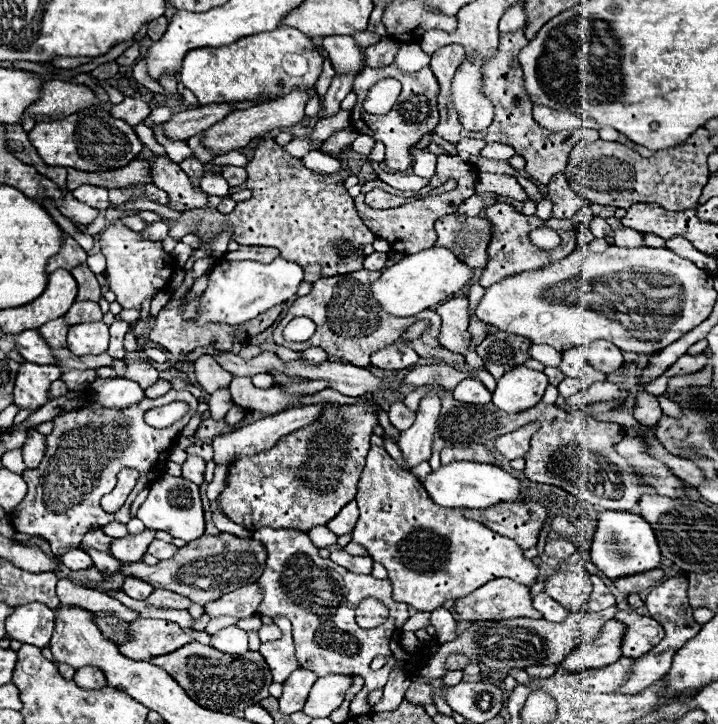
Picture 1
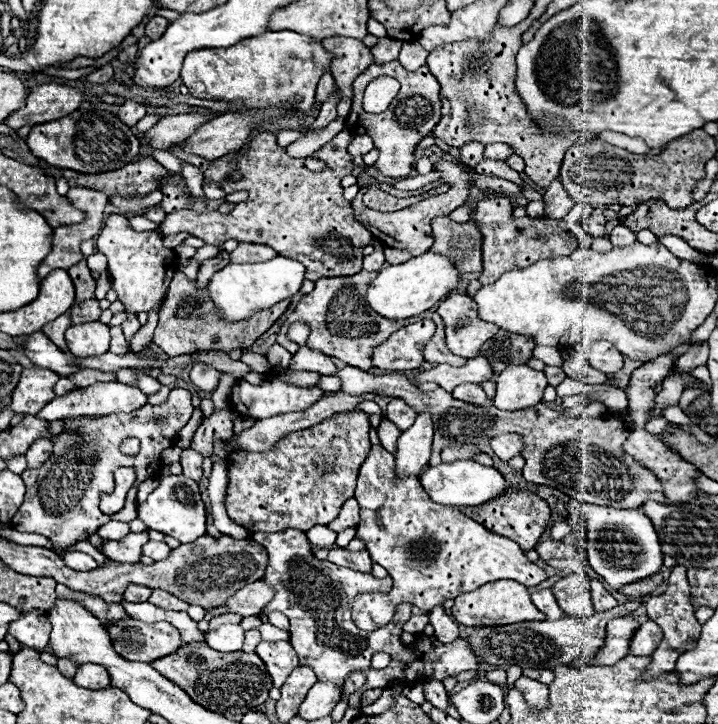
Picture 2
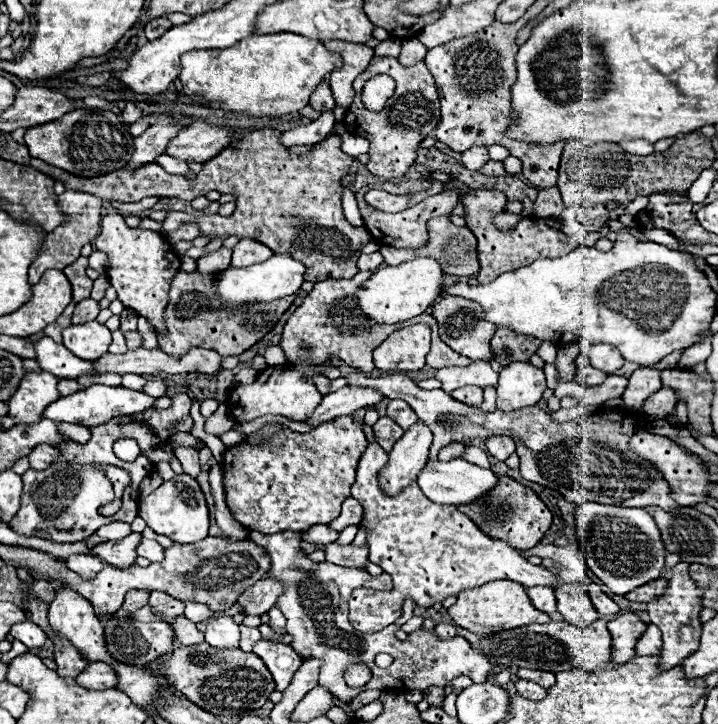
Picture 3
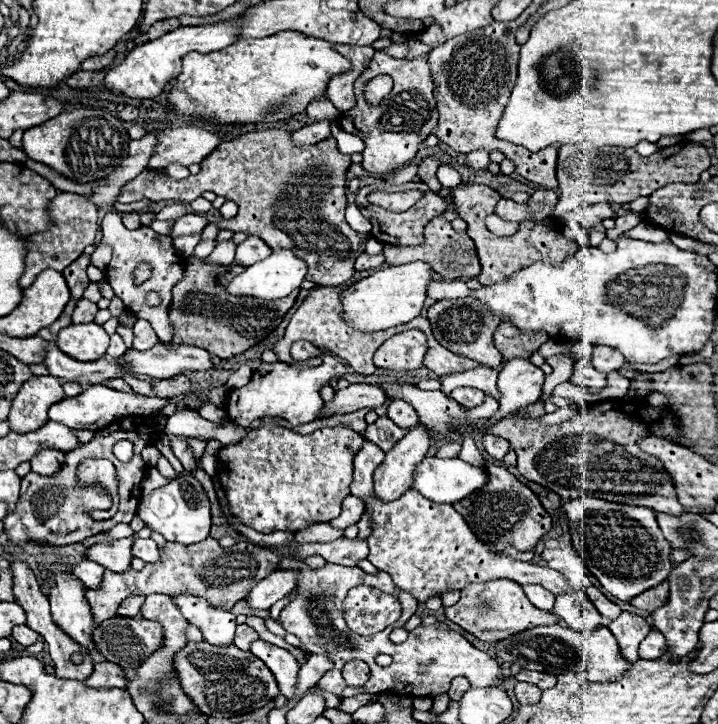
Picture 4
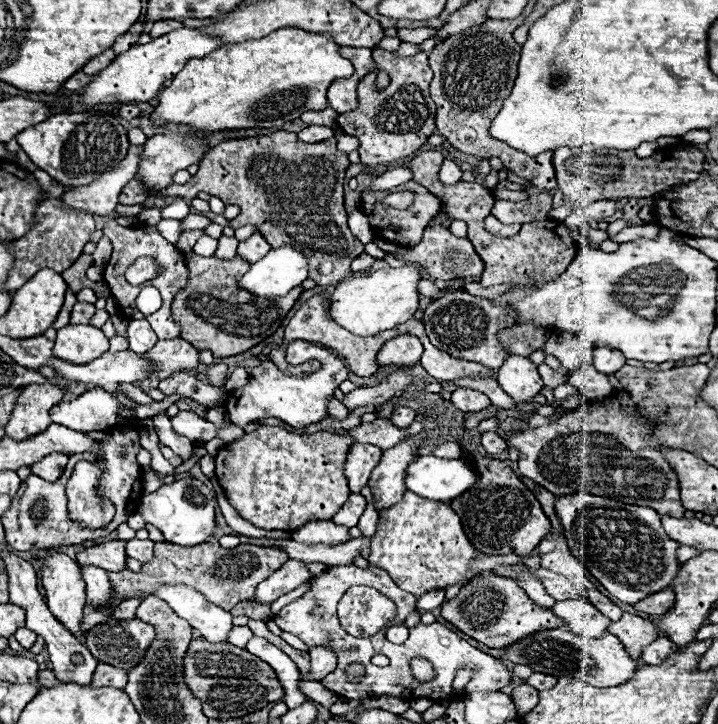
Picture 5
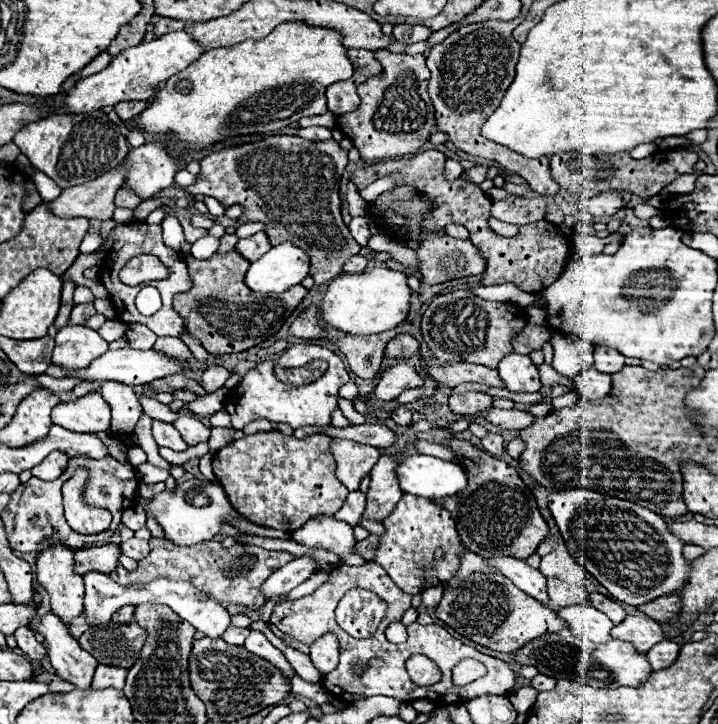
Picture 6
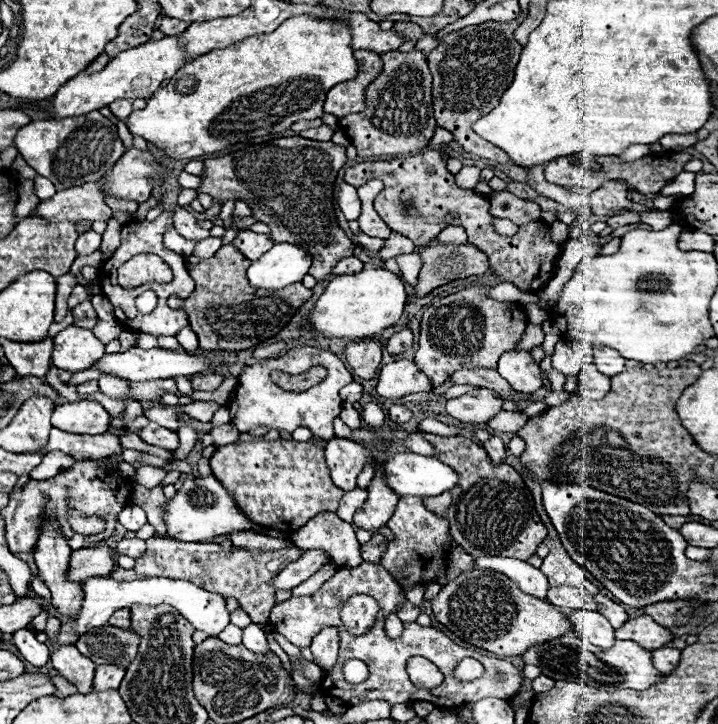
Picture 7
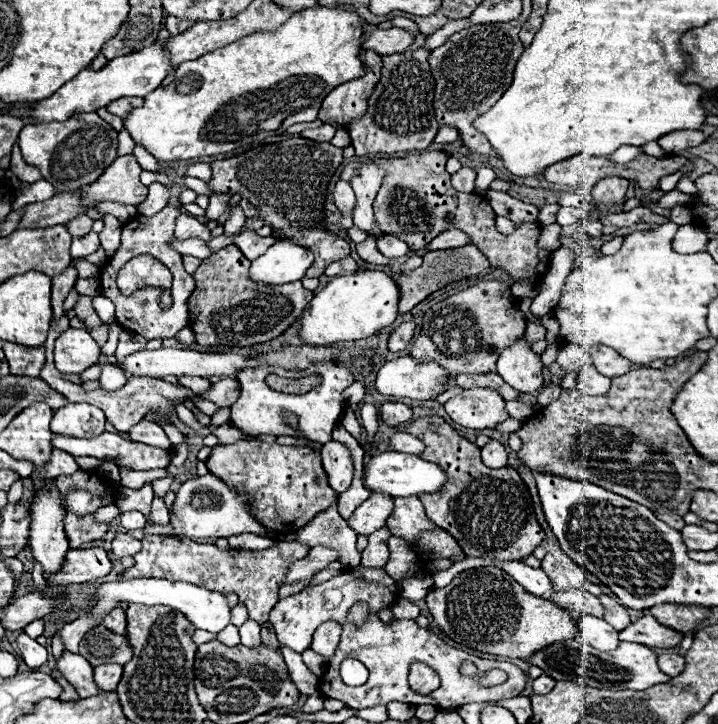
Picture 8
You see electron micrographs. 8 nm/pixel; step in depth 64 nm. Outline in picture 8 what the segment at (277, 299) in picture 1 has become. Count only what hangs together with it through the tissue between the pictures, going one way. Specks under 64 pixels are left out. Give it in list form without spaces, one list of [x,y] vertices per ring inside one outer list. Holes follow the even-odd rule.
[[[278,240],[250,266],[250,278],[262,284],[290,284],[302,280],[312,266],[314,254],[306,246]]]

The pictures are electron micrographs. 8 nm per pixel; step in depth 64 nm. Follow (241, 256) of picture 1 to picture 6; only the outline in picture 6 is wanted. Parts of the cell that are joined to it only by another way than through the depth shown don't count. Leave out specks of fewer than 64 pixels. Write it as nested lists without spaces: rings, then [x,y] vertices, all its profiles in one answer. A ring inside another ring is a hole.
[[[258,232],[254,236],[248,236],[248,238],[242,238],[236,242],[236,250],[250,262],[264,256],[270,248],[272,248],[272,244],[270,244],[266,232]]]

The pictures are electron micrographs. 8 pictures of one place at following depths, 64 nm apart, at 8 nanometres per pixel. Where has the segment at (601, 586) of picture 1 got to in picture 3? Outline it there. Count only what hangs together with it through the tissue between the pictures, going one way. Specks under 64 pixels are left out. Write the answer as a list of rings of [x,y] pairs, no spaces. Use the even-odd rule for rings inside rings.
[[[590,582],[590,584],[586,586],[586,590],[588,590],[590,600],[594,602],[594,606],[596,606],[596,610],[598,610],[600,616],[612,616],[612,614],[618,614],[618,612],[620,612],[620,606],[618,606],[616,602],[612,602],[612,600],[600,590],[598,584]]]

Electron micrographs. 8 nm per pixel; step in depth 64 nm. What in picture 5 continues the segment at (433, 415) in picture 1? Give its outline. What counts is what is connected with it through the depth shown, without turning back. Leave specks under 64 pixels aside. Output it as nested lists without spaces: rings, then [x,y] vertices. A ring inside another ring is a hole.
[[[416,440],[412,442],[398,442],[394,448],[382,454],[382,460],[372,470],[368,486],[372,490],[372,506],[376,512],[388,510],[398,500],[402,500],[406,486],[404,486],[404,472],[406,464],[418,456]]]

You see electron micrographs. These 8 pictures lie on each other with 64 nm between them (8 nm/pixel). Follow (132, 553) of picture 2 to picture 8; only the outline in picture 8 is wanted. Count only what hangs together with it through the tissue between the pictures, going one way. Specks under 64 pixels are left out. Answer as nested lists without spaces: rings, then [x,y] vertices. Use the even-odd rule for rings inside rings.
[[[104,548],[68,550],[62,568],[52,576],[44,576],[44,580],[50,584],[82,584],[106,576],[110,570],[112,564]]]

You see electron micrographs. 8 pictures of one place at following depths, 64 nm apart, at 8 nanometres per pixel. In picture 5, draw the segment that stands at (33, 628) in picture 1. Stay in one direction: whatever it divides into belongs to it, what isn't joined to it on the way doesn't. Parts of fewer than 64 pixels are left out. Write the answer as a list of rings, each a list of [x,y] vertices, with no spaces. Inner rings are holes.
[[[18,628],[14,636],[16,636],[16,640],[22,644],[22,648],[26,648],[26,650],[30,650],[30,648],[34,646],[34,642],[36,642],[36,634],[30,632],[28,628]]]

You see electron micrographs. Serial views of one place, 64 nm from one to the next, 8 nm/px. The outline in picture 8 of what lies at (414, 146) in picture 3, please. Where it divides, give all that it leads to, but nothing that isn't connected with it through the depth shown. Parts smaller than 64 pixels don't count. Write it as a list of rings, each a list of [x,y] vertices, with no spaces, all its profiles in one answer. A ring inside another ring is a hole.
[[[420,48],[414,52],[408,50],[382,58],[382,78],[368,100],[368,112],[364,114],[364,118],[348,126],[356,156],[376,152],[394,154],[408,150],[426,150],[432,144],[440,124],[434,116],[432,106],[434,78],[428,68],[428,54],[428,50]]]

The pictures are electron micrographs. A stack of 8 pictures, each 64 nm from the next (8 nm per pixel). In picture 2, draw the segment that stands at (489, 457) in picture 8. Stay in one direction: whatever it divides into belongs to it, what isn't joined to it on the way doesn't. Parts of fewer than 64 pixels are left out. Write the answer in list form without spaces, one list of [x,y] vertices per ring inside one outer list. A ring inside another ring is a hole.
[[[502,434],[502,436],[496,436],[490,440],[490,448],[500,460],[508,462],[510,458],[514,458],[522,452],[522,440],[518,434]]]

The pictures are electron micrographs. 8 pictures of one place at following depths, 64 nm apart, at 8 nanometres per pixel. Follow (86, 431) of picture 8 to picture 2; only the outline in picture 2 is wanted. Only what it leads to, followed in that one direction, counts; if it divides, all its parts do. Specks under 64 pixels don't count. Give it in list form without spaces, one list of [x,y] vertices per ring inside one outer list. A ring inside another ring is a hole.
[[[96,382],[88,388],[80,388],[80,390],[72,390],[66,396],[56,396],[52,402],[48,402],[38,416],[42,416],[42,420],[74,420],[74,418],[98,418],[98,416],[110,416],[116,412],[134,412],[138,408],[142,408],[144,404],[148,404],[148,396],[142,394],[138,388],[126,386],[122,382]]]

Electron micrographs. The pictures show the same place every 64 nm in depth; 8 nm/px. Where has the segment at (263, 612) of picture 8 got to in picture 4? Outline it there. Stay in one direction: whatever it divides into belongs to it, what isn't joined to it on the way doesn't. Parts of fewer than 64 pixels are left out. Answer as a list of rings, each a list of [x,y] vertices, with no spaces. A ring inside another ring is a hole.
[[[206,538],[202,544],[194,544],[190,548],[182,544],[164,544],[158,546],[160,560],[154,564],[146,564],[140,572],[126,570],[126,572],[104,572],[104,580],[98,590],[86,590],[86,598],[90,604],[90,612],[94,616],[94,622],[100,624],[102,620],[108,620],[110,616],[116,616],[118,606],[122,600],[130,596],[148,596],[150,592],[158,594],[178,594],[178,592],[190,592],[194,596],[204,596],[212,606],[222,610],[232,610],[232,606],[250,594],[254,584],[258,580],[264,580],[274,572],[280,564],[280,552],[254,546],[248,542],[238,542],[232,548],[222,548],[218,540]]]

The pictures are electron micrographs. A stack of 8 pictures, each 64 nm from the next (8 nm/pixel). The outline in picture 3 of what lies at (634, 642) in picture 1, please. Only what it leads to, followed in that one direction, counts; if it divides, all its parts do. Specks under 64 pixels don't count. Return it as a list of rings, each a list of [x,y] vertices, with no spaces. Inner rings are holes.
[[[648,624],[648,630],[636,644],[636,656],[658,656],[662,650],[662,634],[658,626]]]

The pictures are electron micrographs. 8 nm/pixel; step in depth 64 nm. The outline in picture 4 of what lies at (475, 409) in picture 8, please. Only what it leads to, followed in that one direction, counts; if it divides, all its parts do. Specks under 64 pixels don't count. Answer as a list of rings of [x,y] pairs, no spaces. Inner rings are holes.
[[[456,388],[450,392],[450,398],[456,400],[464,408],[476,408],[484,404],[484,392],[476,388]]]

